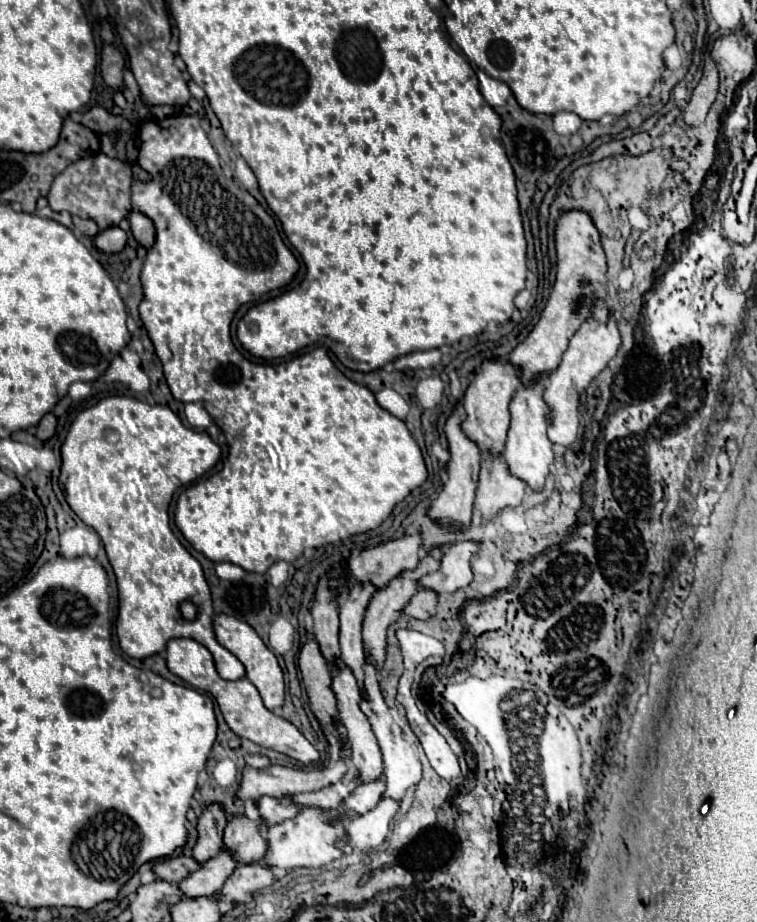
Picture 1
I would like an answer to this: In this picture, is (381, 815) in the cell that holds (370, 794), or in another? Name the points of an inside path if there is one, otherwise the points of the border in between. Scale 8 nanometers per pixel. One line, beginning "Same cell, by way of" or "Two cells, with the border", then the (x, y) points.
Two cells, with the border (350, 820), (357, 817), (361, 817), (362, 814), (369, 813), (370, 810), (373, 810), (377, 806), (377, 803), (380, 801), (380, 798), (383, 797)

